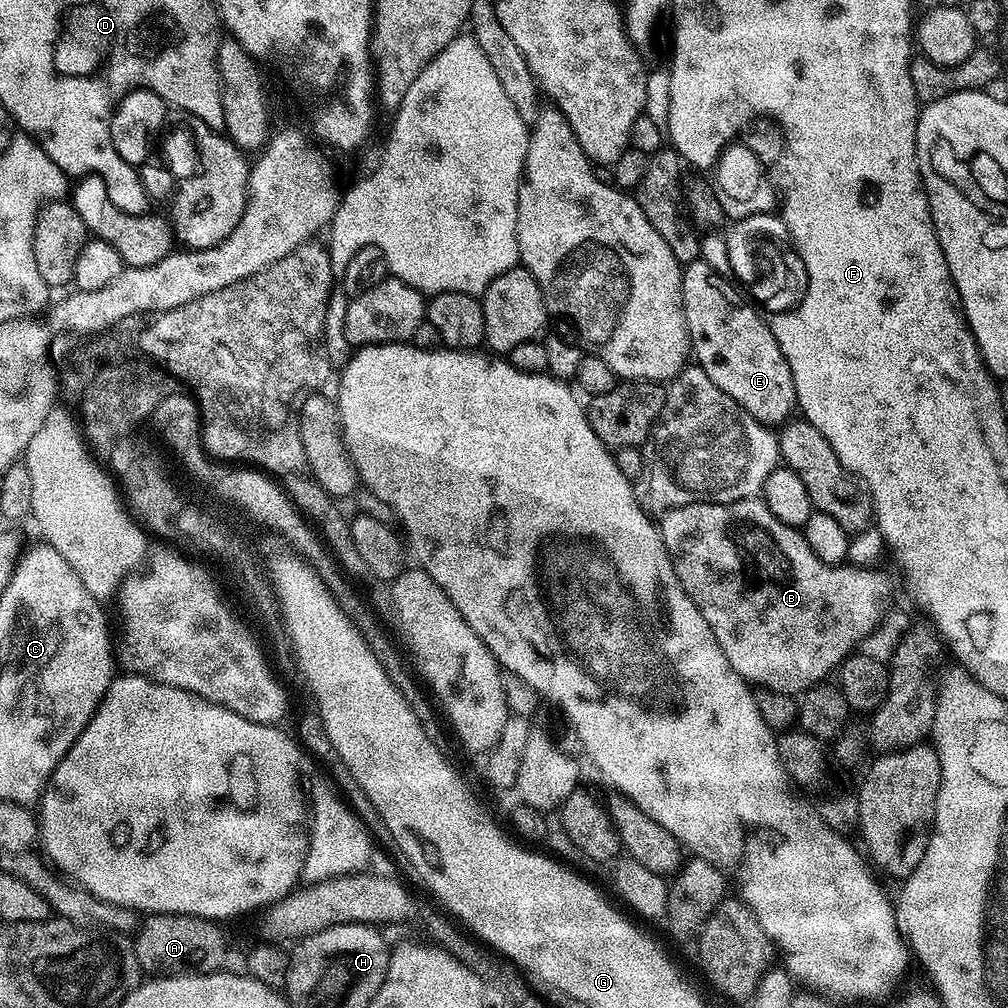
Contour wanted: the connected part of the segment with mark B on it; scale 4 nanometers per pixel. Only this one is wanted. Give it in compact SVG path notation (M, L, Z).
M763 499L735 500L729 504L687 504L672 508L659 517L658 527L660 537L666 546L668 556L676 571L682 590L692 599L694 606L706 618L706 626L714 630L714 638L718 638L718 646L722 646L722 654L726 654L726 662L734 666L734 670L749 685L769 688L787 696L796 696L814 685L827 681L828 676L839 669L840 663L853 651L859 640L864 639L871 631L877 629L881 621L880 611L884 608L884 580L873 567L853 566L847 562L842 564L827 564L822 562L814 550L806 542L803 531L786 526L764 505Z

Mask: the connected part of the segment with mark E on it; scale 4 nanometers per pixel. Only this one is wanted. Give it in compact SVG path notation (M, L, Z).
M704 259L695 260L683 269L682 306L688 327L691 355L694 360L696 356L695 363L702 370L706 370L710 382L714 382L718 390L730 394L730 398L734 398L734 402L738 402L738 406L742 406L746 414L753 416L760 424L783 425L793 415L791 412L795 413L798 408L790 366L778 342L774 342L774 334L770 334L770 326L766 326L766 322L762 322L762 318L750 306L735 308L731 298L728 297L728 292L730 293L729 285L709 269Z

